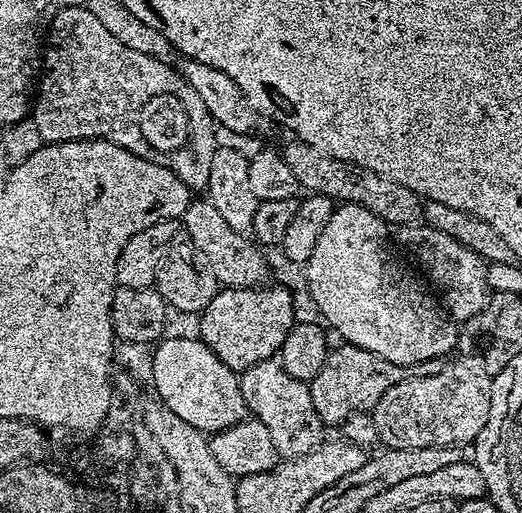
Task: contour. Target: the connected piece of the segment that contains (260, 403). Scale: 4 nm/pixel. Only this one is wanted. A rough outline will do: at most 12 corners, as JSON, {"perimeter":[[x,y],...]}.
{"perimeter":[[276,360],[239,375],[249,411],[281,459],[320,445],[309,383]]}

